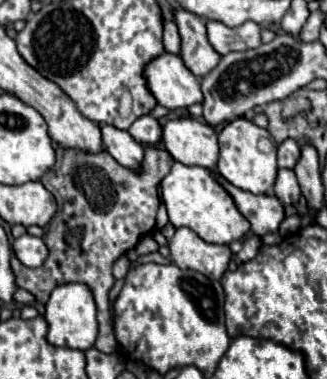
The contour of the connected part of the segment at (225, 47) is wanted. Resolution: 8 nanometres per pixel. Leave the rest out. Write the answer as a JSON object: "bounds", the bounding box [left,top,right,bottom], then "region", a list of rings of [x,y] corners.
{"bounds":[205,20,261,56],"region":[[[205,20],[205,26],[207,26],[207,32],[209,32],[209,42],[213,44],[213,48],[221,56],[227,54],[227,52],[233,52],[233,50],[257,48],[261,44],[259,24],[255,24],[255,22],[245,22],[243,26],[227,28],[221,22]]]}

